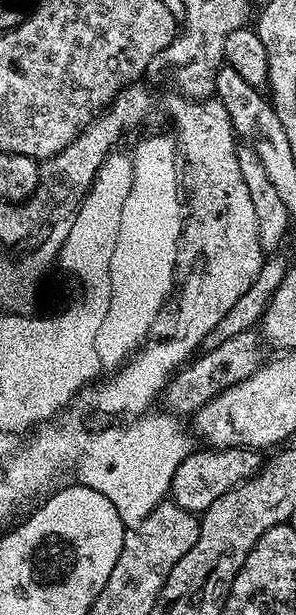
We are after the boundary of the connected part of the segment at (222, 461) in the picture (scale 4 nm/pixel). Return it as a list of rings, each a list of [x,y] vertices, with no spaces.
[[[202,447],[202,450],[192,451],[180,463],[176,469],[176,475],[172,477],[170,484],[169,500],[173,504],[184,507],[184,511],[195,515],[205,513],[220,495],[224,495],[230,489],[234,489],[241,481],[247,481],[254,476],[264,464],[264,457],[256,449],[215,449]]]

